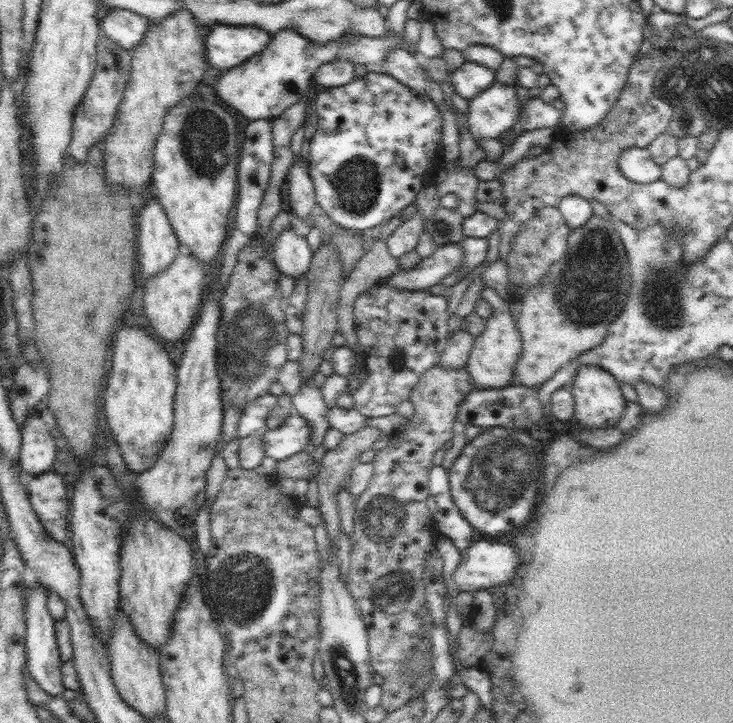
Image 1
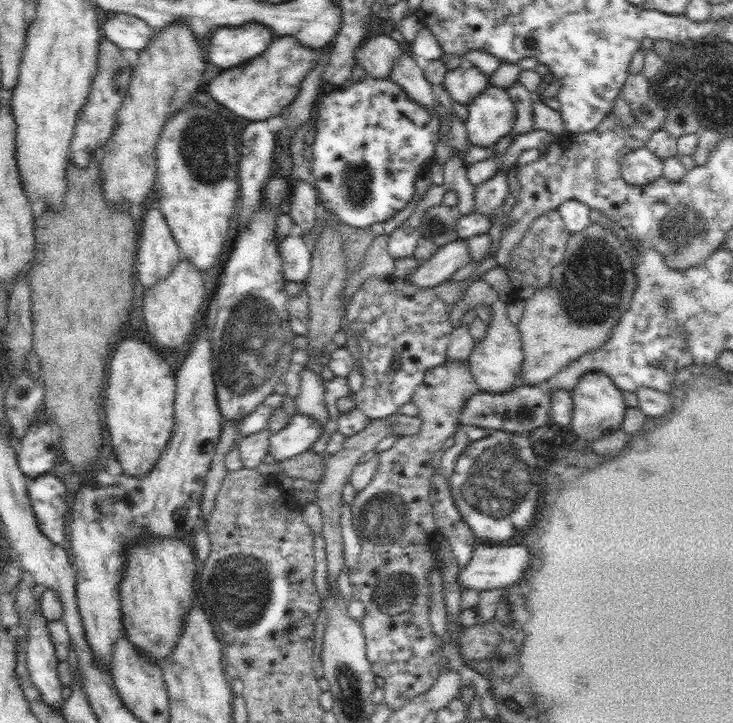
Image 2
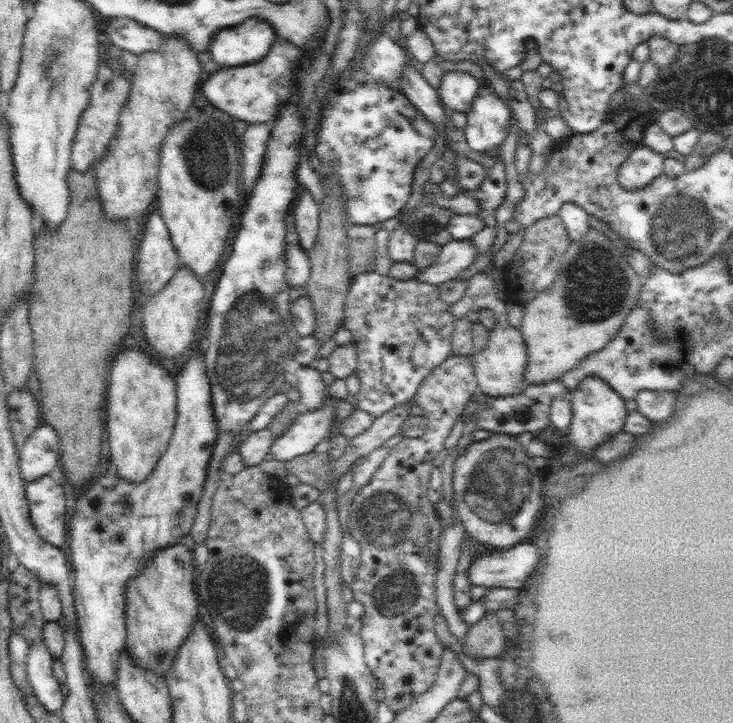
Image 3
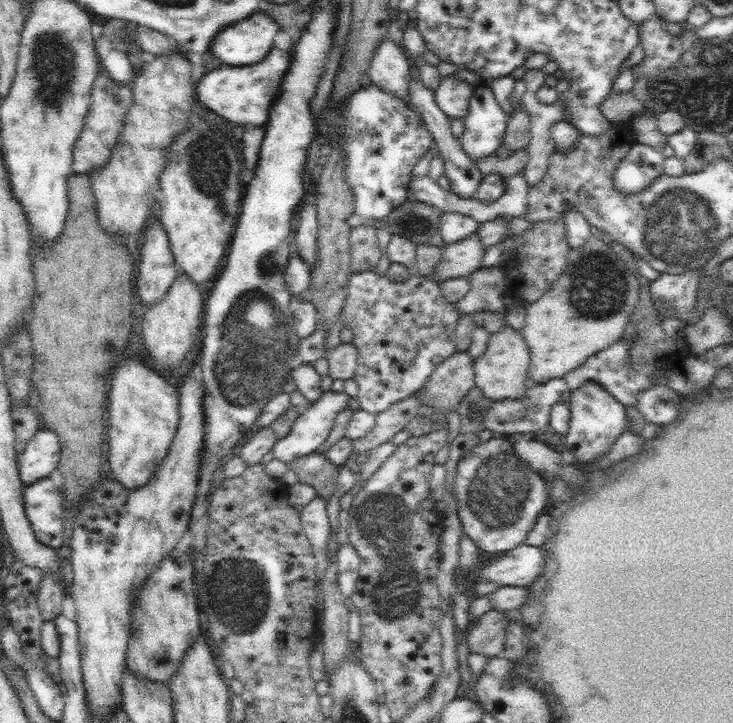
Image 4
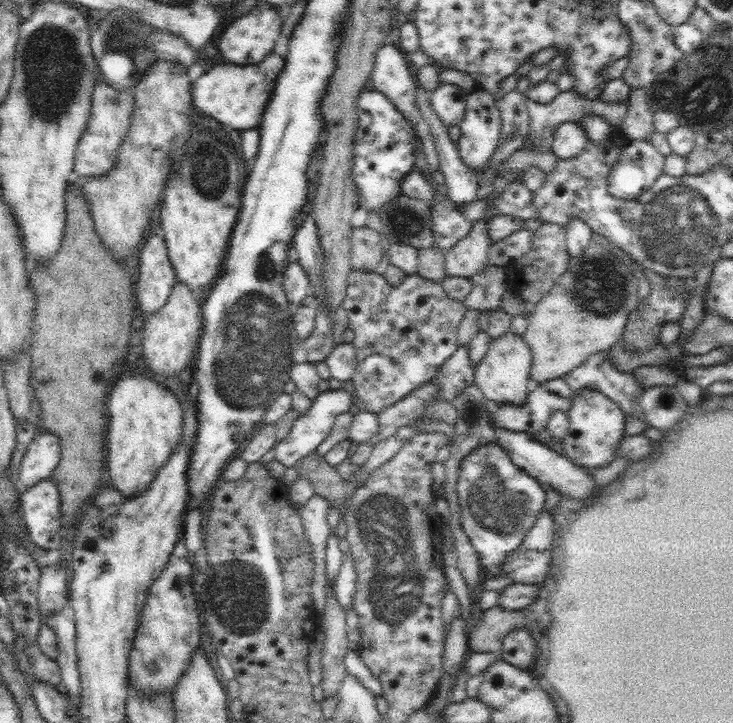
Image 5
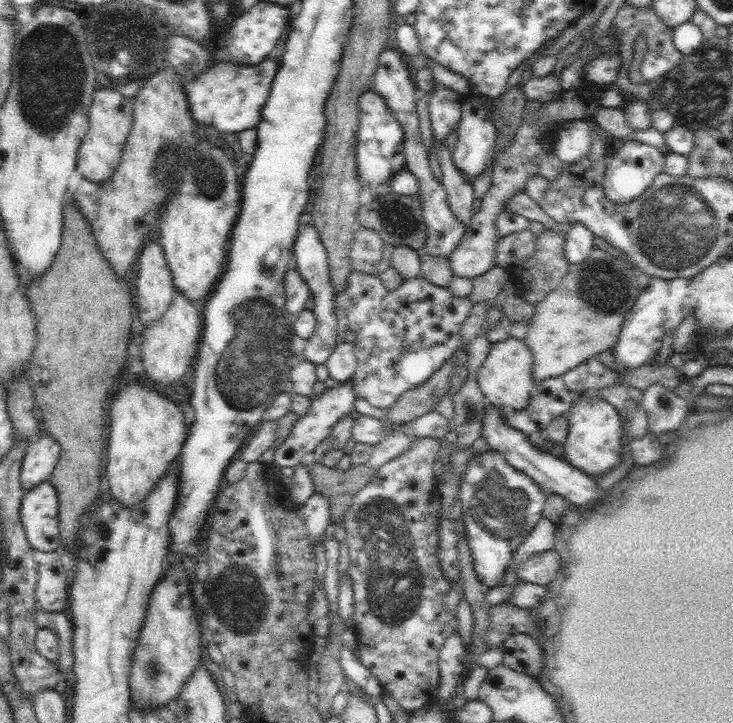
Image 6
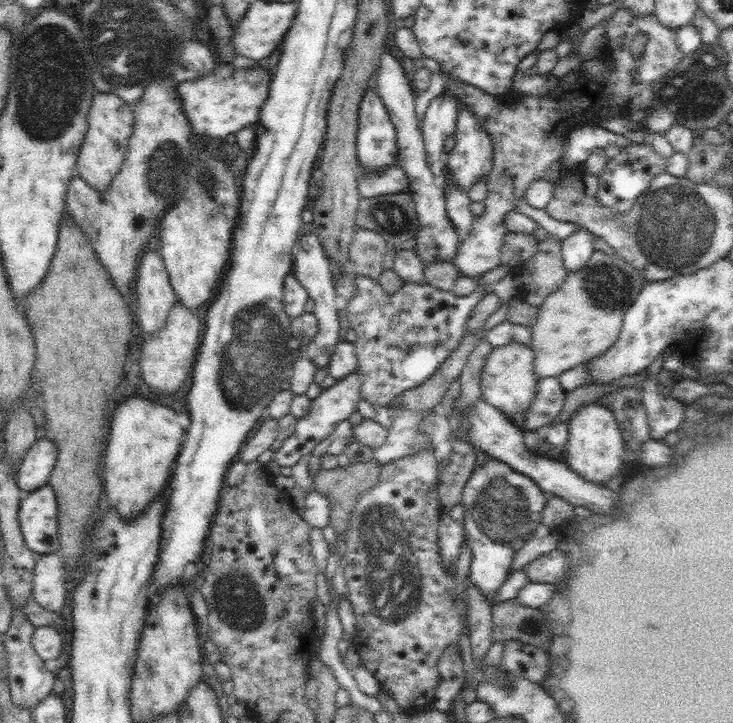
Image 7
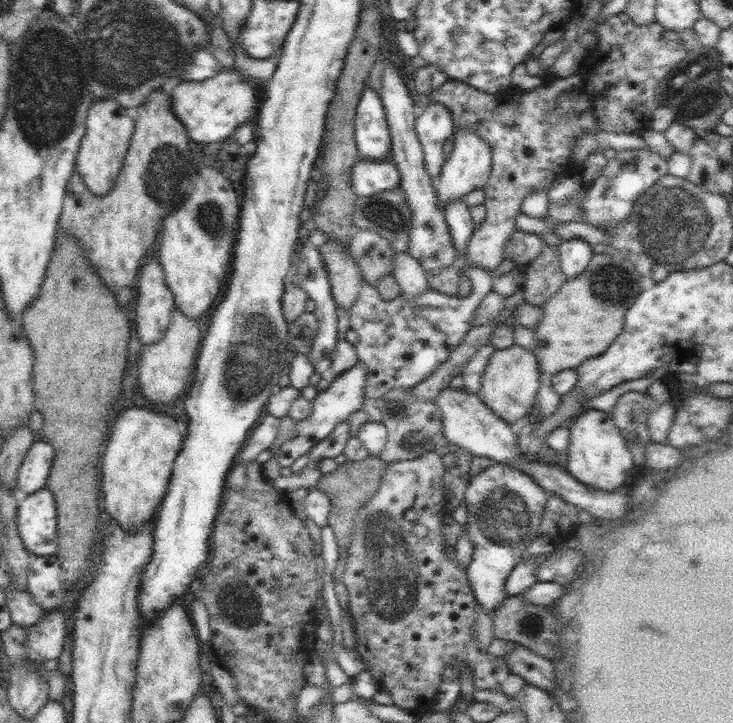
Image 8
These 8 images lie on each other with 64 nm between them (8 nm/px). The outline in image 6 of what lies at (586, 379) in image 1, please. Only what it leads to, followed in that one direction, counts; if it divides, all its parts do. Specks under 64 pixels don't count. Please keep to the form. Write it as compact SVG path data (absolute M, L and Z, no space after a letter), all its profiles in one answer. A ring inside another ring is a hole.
M586 392L572 403L567 413L569 433L564 440L564 457L588 475L602 476L618 466L622 460L622 418L614 405L604 397Z

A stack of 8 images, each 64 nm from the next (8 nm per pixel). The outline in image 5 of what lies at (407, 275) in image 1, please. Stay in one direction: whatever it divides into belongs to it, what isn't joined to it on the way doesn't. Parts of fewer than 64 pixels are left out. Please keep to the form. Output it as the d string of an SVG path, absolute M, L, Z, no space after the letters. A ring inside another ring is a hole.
M487 214L484 219L473 224L468 235L459 242L456 242L452 248L444 252L444 265L447 277L466 277L470 278L474 274L483 272L489 266L488 257L490 248L492 247L491 239L489 238L489 220Z

